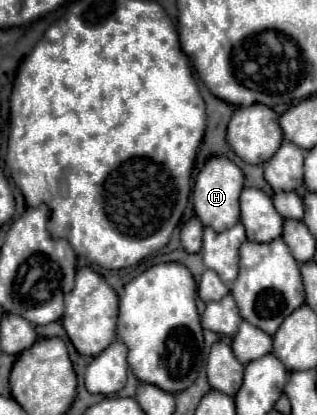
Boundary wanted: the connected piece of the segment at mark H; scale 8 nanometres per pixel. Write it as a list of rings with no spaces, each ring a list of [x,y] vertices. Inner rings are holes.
[[[213,156],[207,160],[203,170],[195,178],[193,186],[193,208],[203,226],[209,226],[213,230],[227,230],[229,226],[239,222],[239,194],[243,190],[243,172],[241,168],[225,158],[225,156]]]

